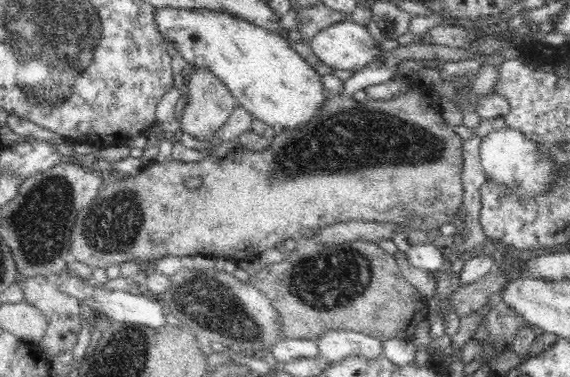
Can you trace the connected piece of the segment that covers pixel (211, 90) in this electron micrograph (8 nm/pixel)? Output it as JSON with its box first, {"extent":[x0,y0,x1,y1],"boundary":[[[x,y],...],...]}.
{"extent":[180,68,237,143],"boundary":[[[192,68],[189,74],[189,85],[187,86],[187,103],[185,105],[180,132],[194,137],[194,140],[210,143],[216,140],[215,136],[221,131],[228,117],[232,115],[237,106],[235,97],[230,93],[227,85],[219,79],[209,69]]]}

